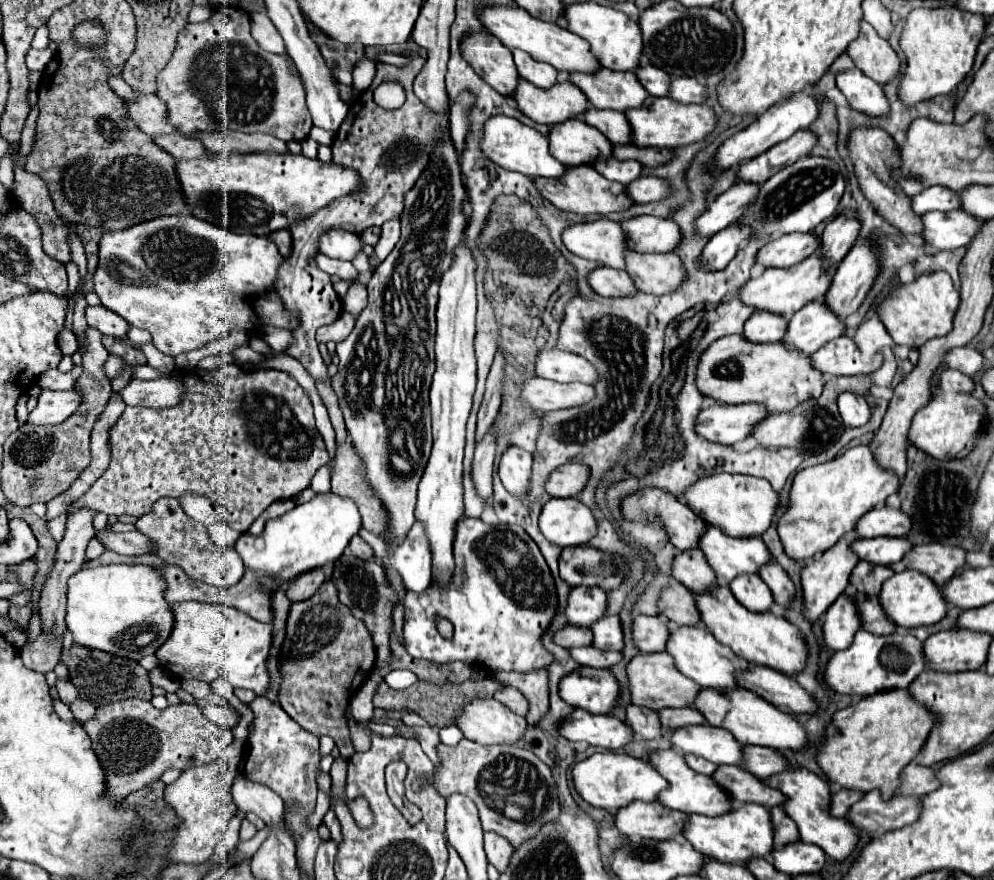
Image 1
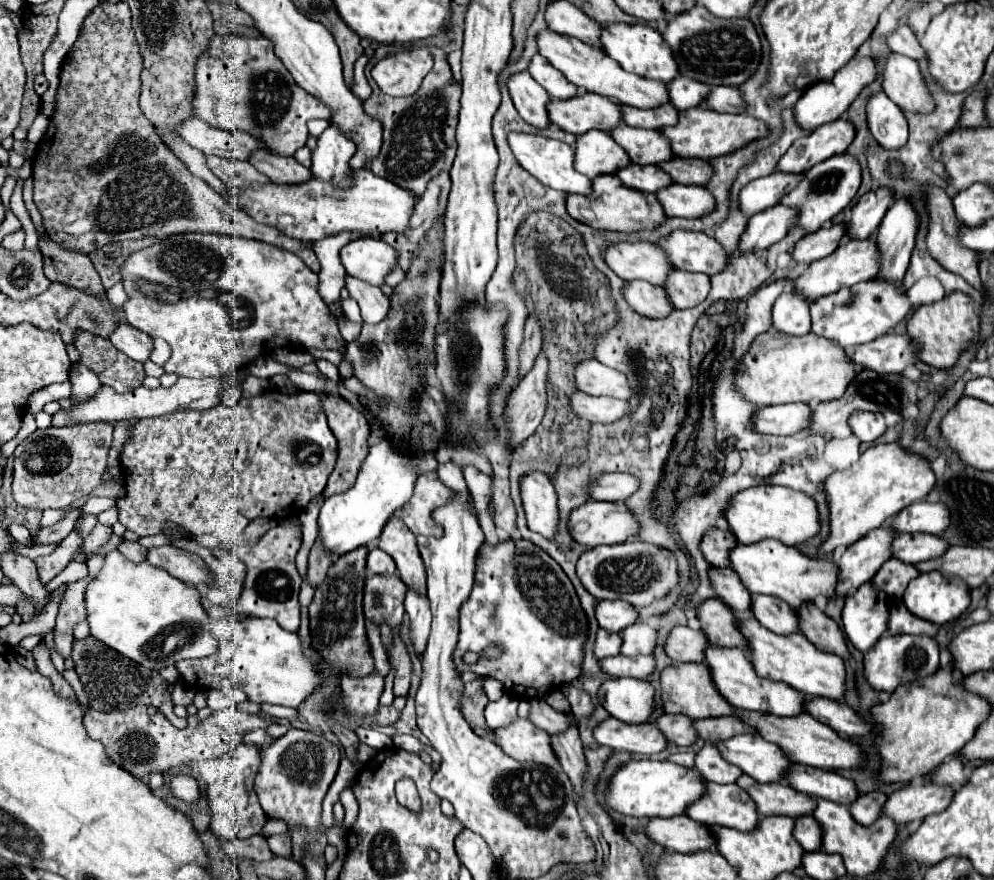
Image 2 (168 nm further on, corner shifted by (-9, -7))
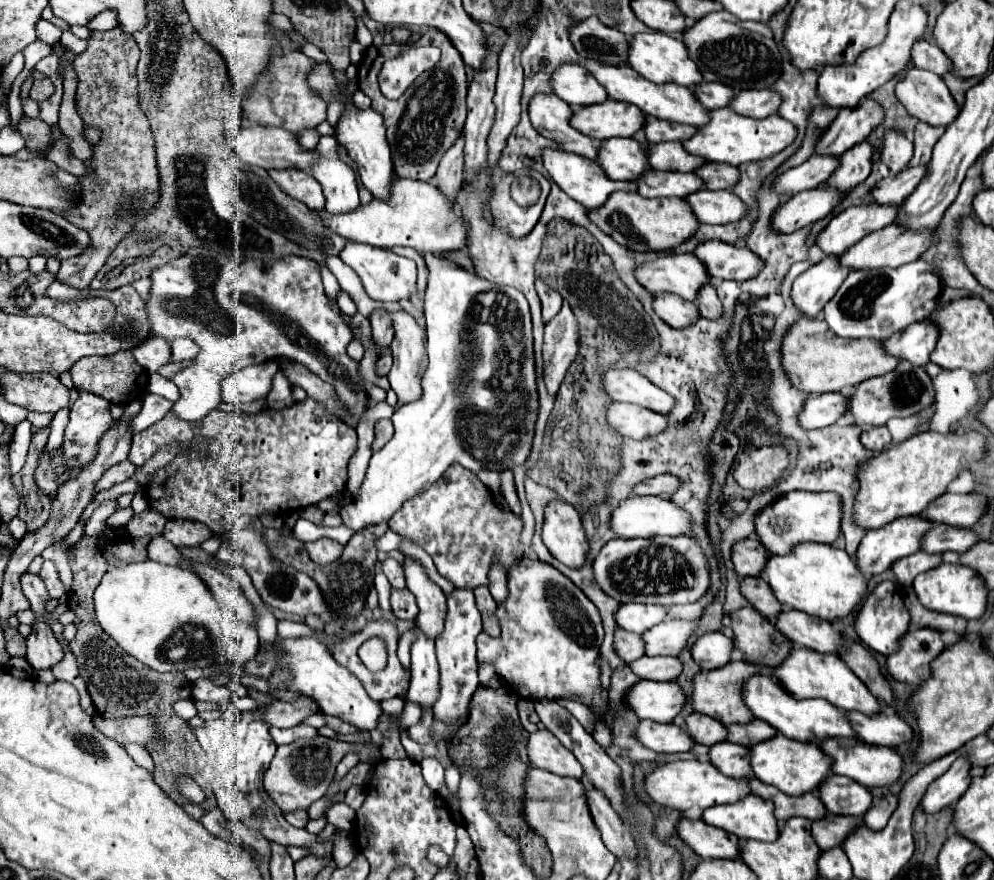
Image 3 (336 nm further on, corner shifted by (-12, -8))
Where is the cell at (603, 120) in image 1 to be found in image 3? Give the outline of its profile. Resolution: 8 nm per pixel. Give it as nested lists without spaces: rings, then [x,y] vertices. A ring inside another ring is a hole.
[[[643,140],[643,146],[647,150],[647,160],[653,170],[669,170],[669,172],[693,172],[701,164],[705,164],[703,158],[697,158],[689,154],[681,142],[647,142]]]

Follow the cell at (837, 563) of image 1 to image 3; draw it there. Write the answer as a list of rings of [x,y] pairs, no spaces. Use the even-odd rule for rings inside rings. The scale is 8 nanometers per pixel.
[[[907,516],[907,518],[897,518],[895,522],[877,528],[877,530],[869,530],[865,534],[865,538],[861,540],[857,552],[855,552],[855,562],[857,568],[865,574],[865,576],[875,576],[885,572],[887,568],[891,568],[891,564],[899,558],[905,558],[909,554],[915,554],[919,550],[919,538],[931,528],[933,524],[929,520],[925,520],[923,516]]]

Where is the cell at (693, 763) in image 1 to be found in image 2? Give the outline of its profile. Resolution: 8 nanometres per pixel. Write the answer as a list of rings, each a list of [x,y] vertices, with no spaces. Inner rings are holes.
[[[706,743],[696,755],[696,769],[706,781],[714,783],[736,783],[742,769],[728,763],[714,743]]]

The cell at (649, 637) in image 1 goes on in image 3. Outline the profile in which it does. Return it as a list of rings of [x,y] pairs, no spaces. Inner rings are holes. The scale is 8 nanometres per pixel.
[[[707,632],[699,636],[697,642],[691,646],[691,656],[703,670],[725,666],[725,662],[731,660],[731,654],[733,640],[723,632]]]

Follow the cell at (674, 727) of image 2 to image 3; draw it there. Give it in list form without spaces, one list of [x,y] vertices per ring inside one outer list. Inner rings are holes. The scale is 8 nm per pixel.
[[[693,712],[685,718],[685,730],[697,744],[713,746],[713,744],[725,740],[725,726],[699,712]]]

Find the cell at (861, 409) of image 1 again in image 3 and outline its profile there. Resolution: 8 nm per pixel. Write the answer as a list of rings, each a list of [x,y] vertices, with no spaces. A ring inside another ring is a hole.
[[[873,426],[861,432],[861,444],[873,452],[881,452],[887,444],[891,444],[891,434],[887,426]]]

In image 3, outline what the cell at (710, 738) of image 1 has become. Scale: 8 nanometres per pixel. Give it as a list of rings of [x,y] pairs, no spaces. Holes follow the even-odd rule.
[[[775,734],[773,738],[759,742],[755,746],[749,746],[749,762],[753,768],[753,774],[781,792],[789,796],[801,796],[805,792],[813,792],[831,772],[831,760],[817,750],[815,744],[803,744],[791,738],[785,738],[783,734]]]

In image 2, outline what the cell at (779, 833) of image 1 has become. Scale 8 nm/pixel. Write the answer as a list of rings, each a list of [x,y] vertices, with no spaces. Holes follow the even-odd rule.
[[[804,815],[796,819],[794,837],[804,847],[804,851],[818,851],[822,845],[822,829],[812,815]]]

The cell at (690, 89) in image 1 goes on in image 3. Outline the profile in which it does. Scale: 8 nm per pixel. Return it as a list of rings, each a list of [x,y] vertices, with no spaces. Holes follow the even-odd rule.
[[[765,88],[765,90],[741,90],[741,92],[737,92],[733,96],[733,100],[729,102],[729,108],[741,116],[767,118],[767,116],[777,112],[779,104],[781,104],[779,94]]]

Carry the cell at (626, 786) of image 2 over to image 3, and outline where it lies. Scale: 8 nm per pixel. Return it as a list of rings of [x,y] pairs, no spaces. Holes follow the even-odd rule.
[[[677,760],[669,764],[659,764],[653,768],[651,774],[645,776],[645,794],[651,798],[651,802],[673,808],[677,812],[685,812],[693,806],[705,810],[717,804],[731,804],[741,800],[743,796],[749,794],[747,778],[745,780],[733,780],[717,772],[711,762],[699,762],[699,760]]]

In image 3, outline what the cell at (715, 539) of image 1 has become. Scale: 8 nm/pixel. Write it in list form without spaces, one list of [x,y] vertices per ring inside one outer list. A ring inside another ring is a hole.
[[[803,542],[793,546],[789,554],[769,556],[761,572],[761,578],[769,582],[773,594],[785,608],[801,610],[821,620],[833,620],[847,616],[863,598],[867,590],[865,576],[857,570],[855,562],[845,550],[839,550],[831,544],[813,544]]]

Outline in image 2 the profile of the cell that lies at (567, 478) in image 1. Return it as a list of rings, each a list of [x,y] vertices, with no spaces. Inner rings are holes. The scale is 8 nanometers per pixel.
[[[604,473],[592,487],[590,495],[598,501],[626,501],[640,487],[640,479],[630,473]]]

